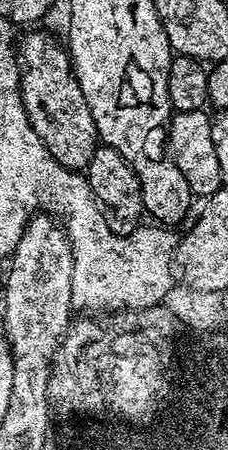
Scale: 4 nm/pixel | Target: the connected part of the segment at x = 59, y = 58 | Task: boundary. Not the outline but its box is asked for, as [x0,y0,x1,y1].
[17,33,99,171]

